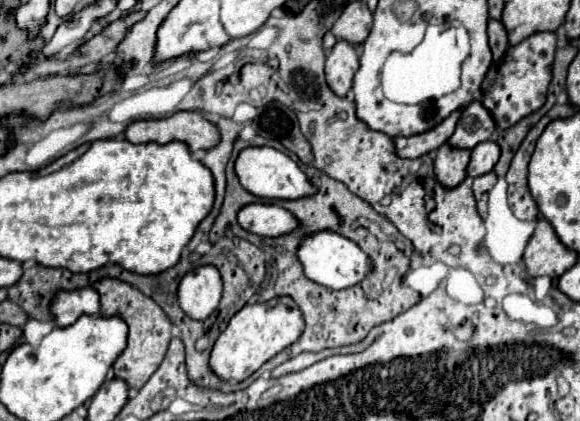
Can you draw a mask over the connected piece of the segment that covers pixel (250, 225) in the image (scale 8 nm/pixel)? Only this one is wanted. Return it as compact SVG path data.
M249 204L241 208L239 224L253 234L277 238L291 234L299 226L299 220L277 204Z

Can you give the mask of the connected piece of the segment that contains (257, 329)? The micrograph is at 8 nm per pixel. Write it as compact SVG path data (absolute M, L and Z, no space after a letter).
M277 296L267 302L245 304L229 320L229 326L217 338L211 352L211 370L223 380L241 382L249 378L269 358L279 354L283 348L291 346L303 334L303 328L303 316L291 296Z

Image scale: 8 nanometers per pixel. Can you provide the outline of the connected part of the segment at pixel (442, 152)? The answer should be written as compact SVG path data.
M445 142L435 156L435 176L443 186L453 188L465 180L467 164L469 164L469 150L453 148L449 142Z

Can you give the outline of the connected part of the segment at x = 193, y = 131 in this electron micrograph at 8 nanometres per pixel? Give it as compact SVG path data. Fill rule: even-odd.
M175 112L161 120L137 120L127 126L125 138L129 142L157 142L167 144L173 140L185 142L191 152L209 150L219 144L219 130L201 112Z

